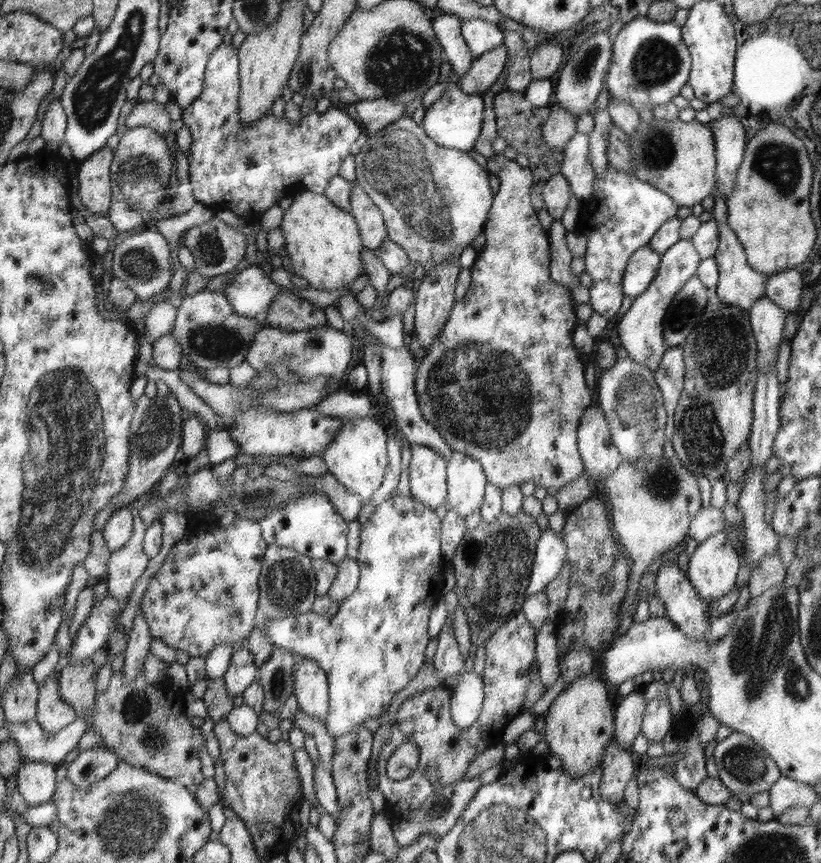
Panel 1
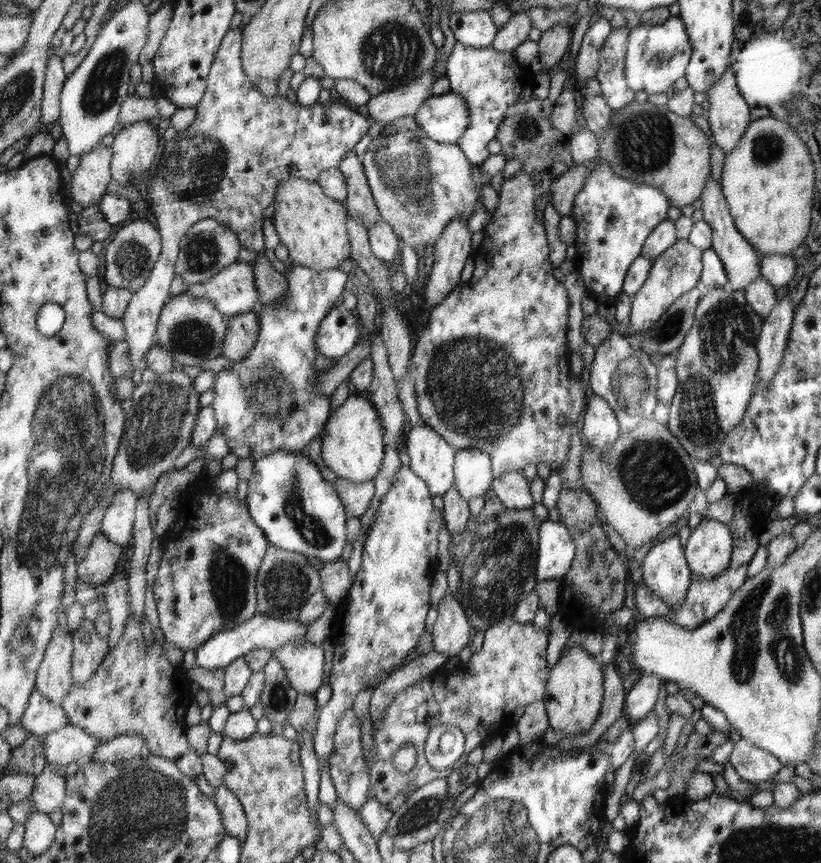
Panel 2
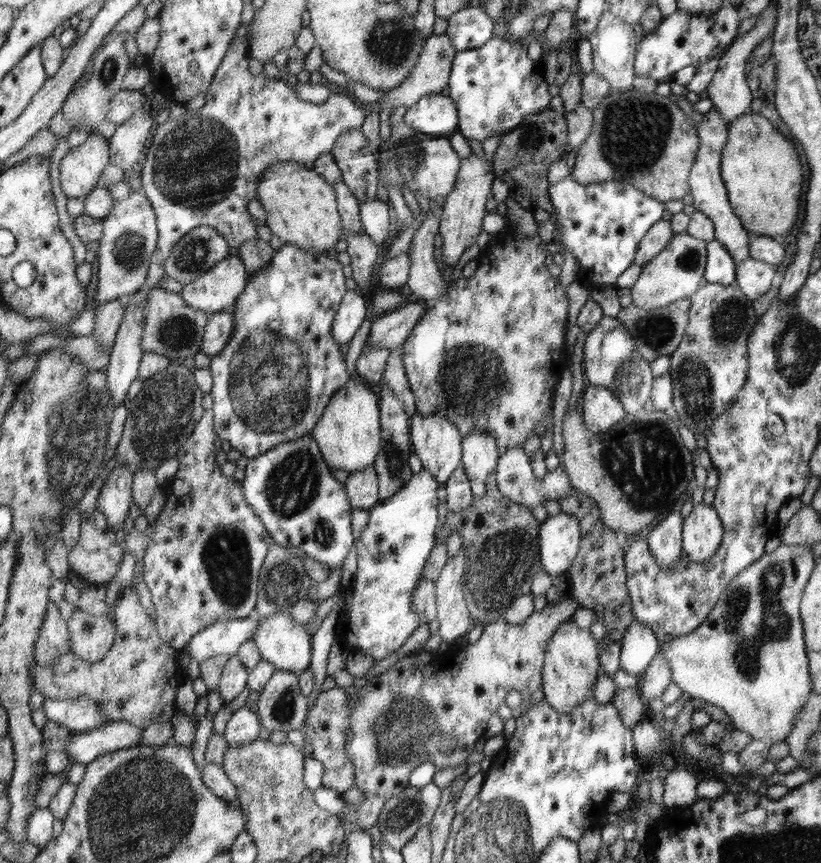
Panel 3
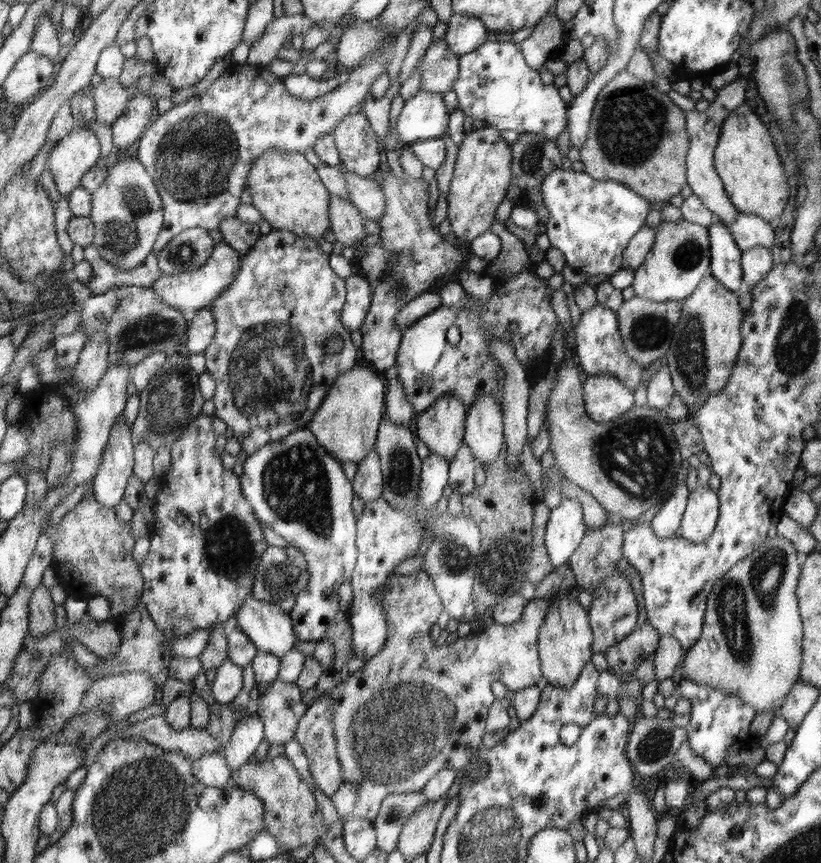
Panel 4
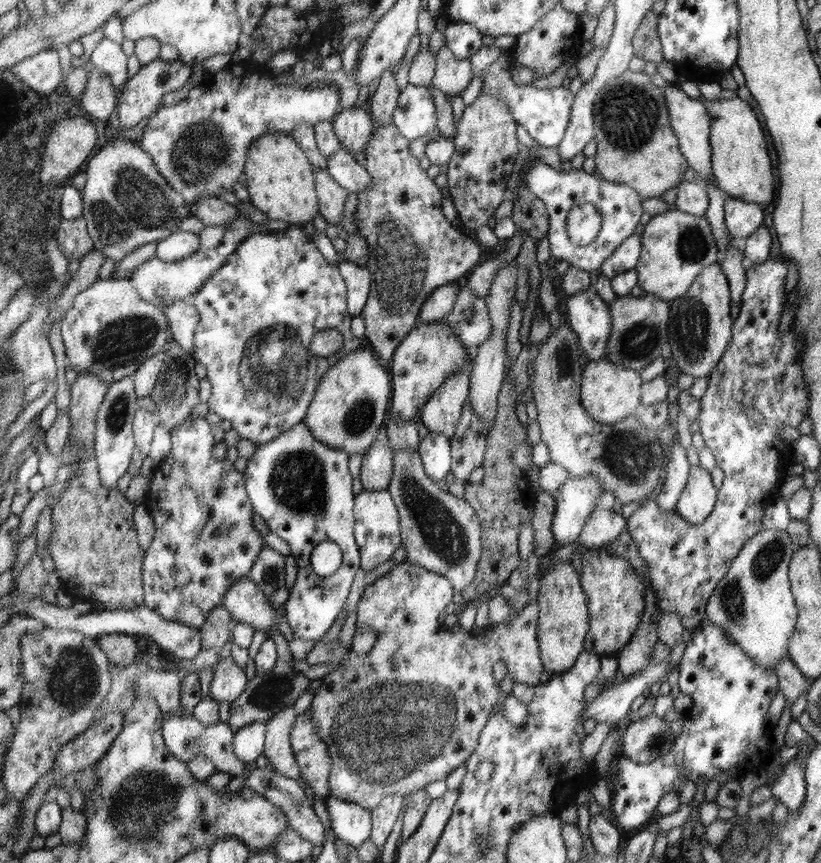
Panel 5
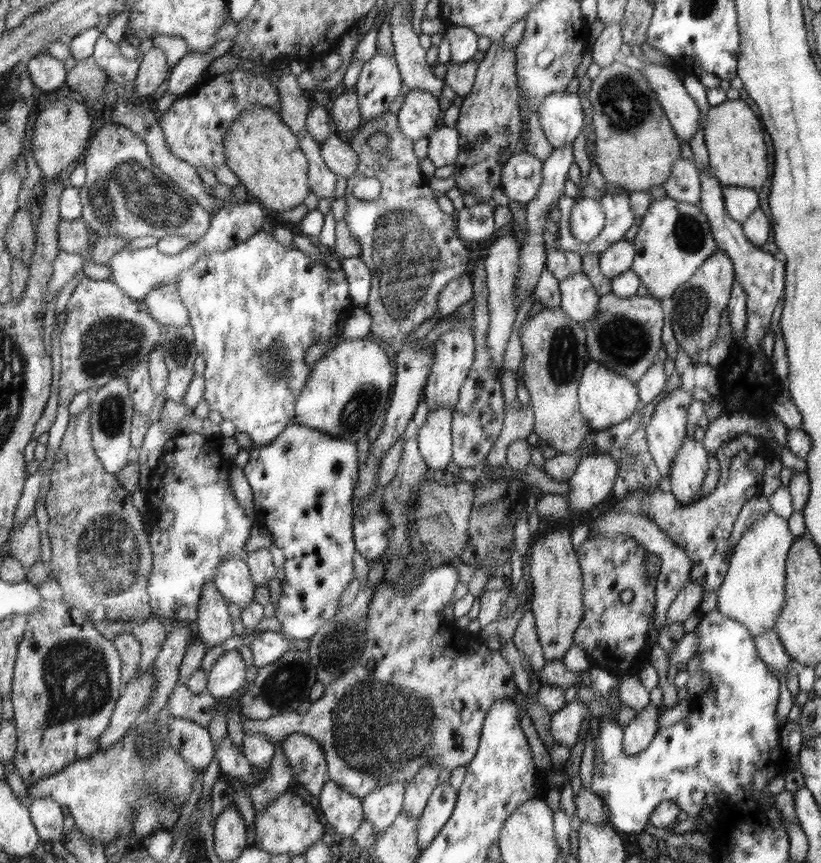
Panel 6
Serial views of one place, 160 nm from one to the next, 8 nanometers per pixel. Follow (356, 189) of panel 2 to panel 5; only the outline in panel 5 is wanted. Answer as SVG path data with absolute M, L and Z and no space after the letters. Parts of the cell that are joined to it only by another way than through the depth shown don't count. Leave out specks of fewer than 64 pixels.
M346 106L332 124L343 149L360 159L374 136L374 120L370 114L362 108Z

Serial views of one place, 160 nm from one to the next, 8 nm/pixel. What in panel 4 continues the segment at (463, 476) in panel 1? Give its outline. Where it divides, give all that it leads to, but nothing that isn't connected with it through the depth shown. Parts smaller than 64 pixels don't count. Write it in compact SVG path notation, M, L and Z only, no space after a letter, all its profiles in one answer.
M485 394L475 400L475 404L468 406L463 442L466 442L474 453L477 464L487 464L498 458L503 447L503 411L502 405L496 404L498 396Z

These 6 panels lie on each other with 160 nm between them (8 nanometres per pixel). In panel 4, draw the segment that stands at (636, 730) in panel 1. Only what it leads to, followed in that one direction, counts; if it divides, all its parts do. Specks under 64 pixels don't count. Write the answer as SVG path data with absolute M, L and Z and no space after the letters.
M665 634L659 638L659 645L650 656L654 660L654 672L658 684L666 679L671 679L676 667L681 664L685 649L672 636Z

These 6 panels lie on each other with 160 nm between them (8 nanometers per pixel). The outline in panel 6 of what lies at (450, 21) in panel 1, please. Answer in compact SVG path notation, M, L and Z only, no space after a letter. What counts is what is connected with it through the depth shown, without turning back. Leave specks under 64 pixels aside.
M568 90L544 97L538 113L540 126L556 149L572 145L585 125L580 97Z

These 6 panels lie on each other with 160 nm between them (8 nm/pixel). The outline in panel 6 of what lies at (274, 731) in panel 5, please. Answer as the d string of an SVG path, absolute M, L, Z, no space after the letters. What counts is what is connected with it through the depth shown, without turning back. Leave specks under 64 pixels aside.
M280 743L275 744L274 758L270 761L268 772L258 786L245 786L250 794L256 812L262 812L274 802L278 795L289 790L294 771L284 758Z

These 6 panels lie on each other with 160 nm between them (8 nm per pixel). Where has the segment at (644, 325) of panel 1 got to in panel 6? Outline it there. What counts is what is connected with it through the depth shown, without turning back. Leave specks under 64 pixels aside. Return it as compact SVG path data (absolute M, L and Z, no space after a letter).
M668 196L652 200L642 217L634 239L636 256L631 267L651 296L669 303L679 289L699 271L700 266L719 249L707 216L691 203L679 202Z

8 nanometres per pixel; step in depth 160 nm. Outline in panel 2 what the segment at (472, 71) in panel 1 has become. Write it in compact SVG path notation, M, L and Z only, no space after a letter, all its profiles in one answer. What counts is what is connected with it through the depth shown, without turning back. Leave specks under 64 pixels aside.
M526 11L514 12L512 18L497 30L493 48L498 52L513 52L519 44L529 38L528 34L532 27Z

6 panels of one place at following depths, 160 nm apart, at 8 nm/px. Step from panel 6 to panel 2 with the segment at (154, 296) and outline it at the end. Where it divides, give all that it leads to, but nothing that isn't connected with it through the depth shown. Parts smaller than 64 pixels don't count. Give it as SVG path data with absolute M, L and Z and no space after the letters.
M254 312L237 314L228 321L227 338L223 342L223 355L231 361L246 358L258 339L259 316Z

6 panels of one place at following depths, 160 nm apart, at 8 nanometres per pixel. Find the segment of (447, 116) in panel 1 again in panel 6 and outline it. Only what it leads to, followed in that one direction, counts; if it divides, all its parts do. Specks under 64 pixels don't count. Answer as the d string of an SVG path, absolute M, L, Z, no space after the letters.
M409 89L397 112L399 129L408 138L428 138L442 116L439 99L428 91Z

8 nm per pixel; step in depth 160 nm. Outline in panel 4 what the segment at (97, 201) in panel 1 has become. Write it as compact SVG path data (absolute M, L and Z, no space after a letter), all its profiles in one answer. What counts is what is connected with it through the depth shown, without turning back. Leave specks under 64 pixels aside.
M75 127L64 138L58 140L50 152L48 164L60 195L68 196L75 189L79 189L82 186L83 176L90 169L94 169L98 160L100 160L100 144L92 129Z

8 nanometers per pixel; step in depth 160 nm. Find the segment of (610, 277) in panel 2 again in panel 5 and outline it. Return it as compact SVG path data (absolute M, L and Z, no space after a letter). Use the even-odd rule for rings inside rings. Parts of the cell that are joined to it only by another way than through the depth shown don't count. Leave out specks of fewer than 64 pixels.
M535 160L529 168L521 171L521 178L525 180L526 188L534 194L549 211L550 226L546 238L550 242L552 260L565 260L570 266L583 269L588 273L602 269L604 262L615 253L629 237L634 235L636 226L640 224L642 216L642 196L630 186L604 180L589 174L588 170L571 169L569 172L556 170L542 160ZM580 203L590 203L602 215L602 228L592 244L576 246L568 232L566 232L566 217L570 210Z

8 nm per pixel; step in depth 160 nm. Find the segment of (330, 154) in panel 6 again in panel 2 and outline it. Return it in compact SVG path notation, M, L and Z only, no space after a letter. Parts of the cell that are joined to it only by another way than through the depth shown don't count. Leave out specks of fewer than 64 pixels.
M376 221L367 231L370 248L376 258L382 263L392 262L398 258L402 250L402 242L386 221Z

